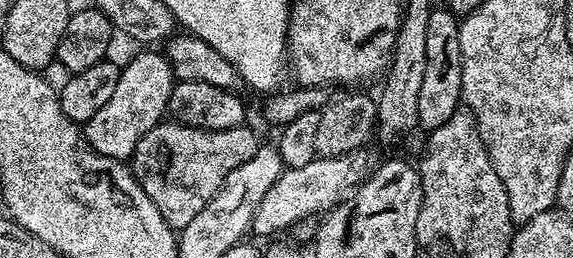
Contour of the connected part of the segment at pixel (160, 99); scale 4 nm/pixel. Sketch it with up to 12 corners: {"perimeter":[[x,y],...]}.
{"perimeter":[[160,50],[121,67],[111,101],[83,127],[128,160],[166,118],[175,82]]}

